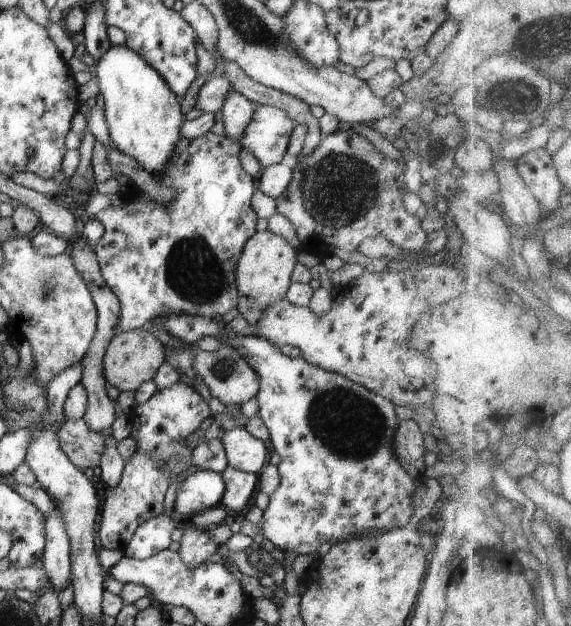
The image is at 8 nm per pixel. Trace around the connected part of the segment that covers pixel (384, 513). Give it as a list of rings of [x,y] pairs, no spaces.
[[[162,315],[162,317],[154,317],[152,325],[156,327],[162,327],[164,331],[168,331],[170,335],[174,335],[176,339],[184,341],[184,343],[190,343],[190,345],[196,345],[198,347],[198,340],[202,337],[216,337],[221,343],[228,343],[230,347],[234,347],[244,359],[248,359],[248,363],[252,365],[252,369],[256,371],[256,375],[260,377],[260,387],[258,394],[255,396],[258,401],[258,412],[256,415],[262,419],[262,422],[268,429],[270,435],[270,443],[274,447],[274,453],[280,457],[280,463],[278,463],[278,472],[280,473],[280,487],[270,495],[270,504],[264,509],[264,519],[262,525],[262,535],[268,541],[271,541],[282,552],[296,553],[310,555],[317,551],[323,543],[334,545],[340,541],[352,541],[362,535],[372,535],[372,537],[378,537],[383,533],[392,531],[404,527],[410,523],[410,517],[414,515],[414,491],[418,487],[418,478],[410,477],[406,473],[406,469],[400,465],[400,461],[396,459],[396,451],[394,451],[394,435],[396,435],[396,429],[398,429],[399,418],[396,417],[395,406],[390,399],[385,399],[380,395],[376,395],[372,391],[362,387],[362,385],[353,383],[346,379],[342,375],[325,371],[320,367],[311,365],[308,361],[305,361],[302,357],[298,356],[296,359],[290,359],[283,355],[279,348],[272,343],[262,339],[262,337],[236,335],[232,333],[230,329],[226,329],[226,325],[220,321],[221,319],[206,319],[204,317],[198,317],[198,315]]]

